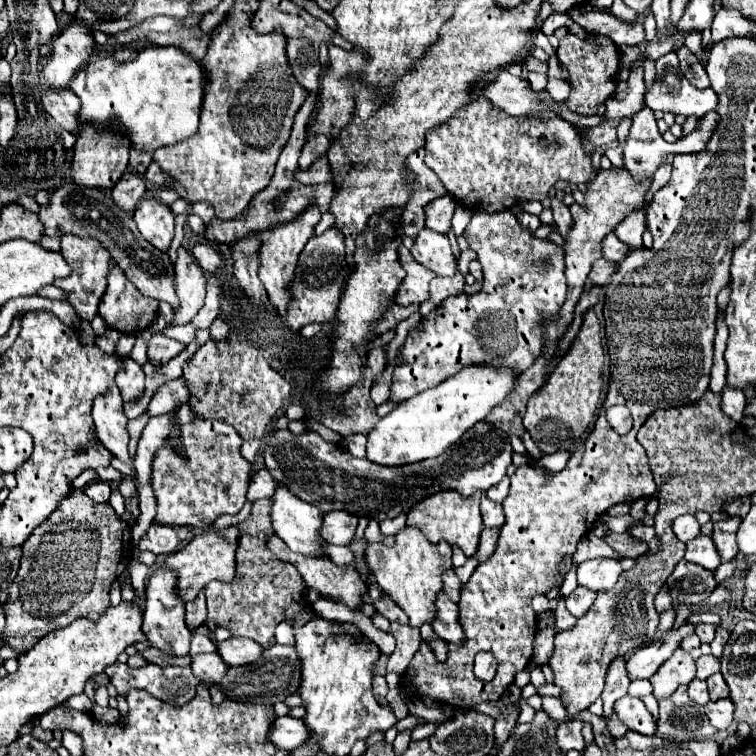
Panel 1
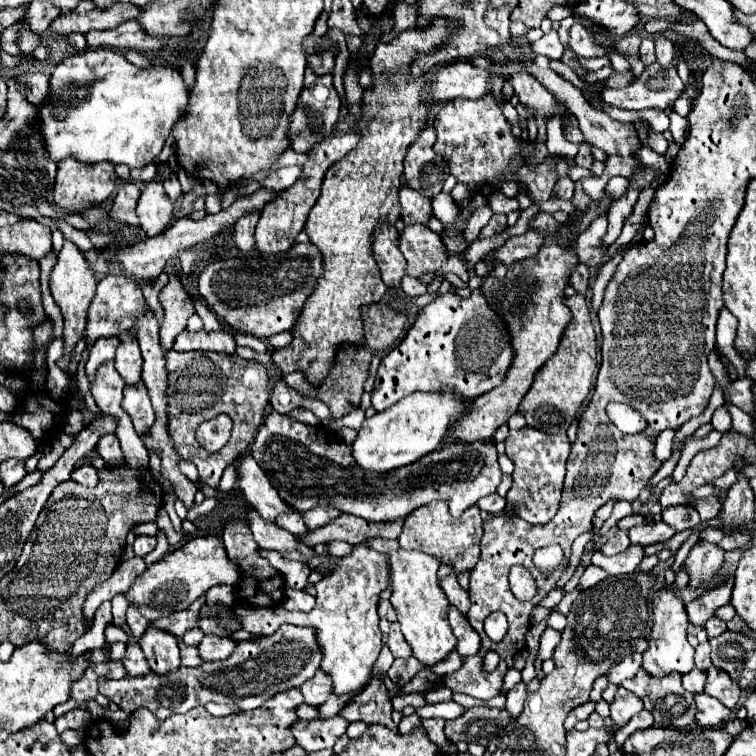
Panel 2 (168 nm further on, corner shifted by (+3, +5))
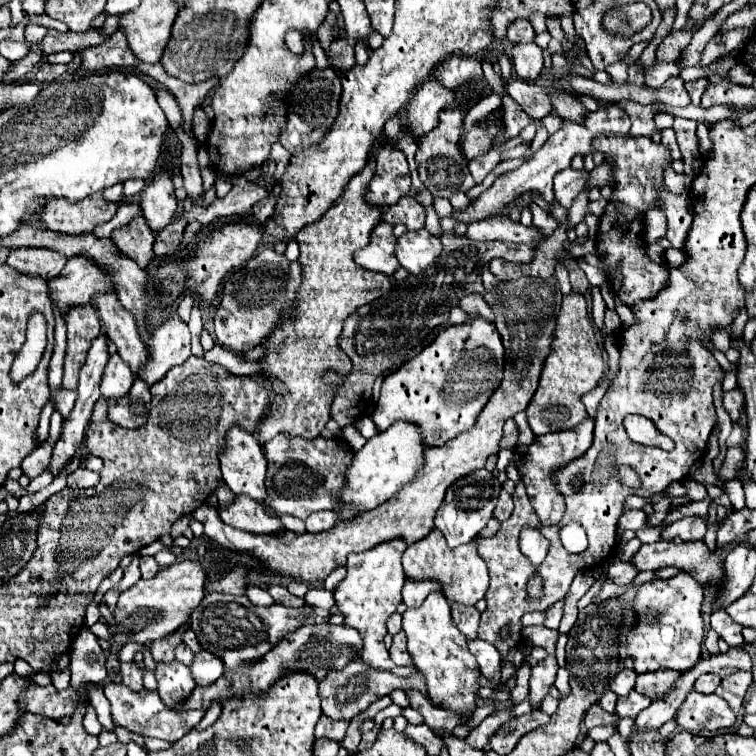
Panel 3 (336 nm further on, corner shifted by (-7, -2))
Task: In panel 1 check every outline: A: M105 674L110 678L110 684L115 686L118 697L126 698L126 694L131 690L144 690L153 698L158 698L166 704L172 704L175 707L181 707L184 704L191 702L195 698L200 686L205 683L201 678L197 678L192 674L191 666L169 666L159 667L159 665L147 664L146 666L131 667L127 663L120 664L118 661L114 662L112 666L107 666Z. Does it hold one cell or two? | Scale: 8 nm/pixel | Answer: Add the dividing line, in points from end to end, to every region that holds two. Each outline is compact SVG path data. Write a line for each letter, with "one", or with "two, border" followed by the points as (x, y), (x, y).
A: one

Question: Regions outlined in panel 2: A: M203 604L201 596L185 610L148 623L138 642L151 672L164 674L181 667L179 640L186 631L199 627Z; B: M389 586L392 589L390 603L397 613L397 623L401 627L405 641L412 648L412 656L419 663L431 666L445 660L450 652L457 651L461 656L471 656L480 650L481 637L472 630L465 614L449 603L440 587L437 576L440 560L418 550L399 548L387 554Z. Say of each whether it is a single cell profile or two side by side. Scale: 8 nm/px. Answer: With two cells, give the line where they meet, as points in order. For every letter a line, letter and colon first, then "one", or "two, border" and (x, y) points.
A: two, border (152, 624), (169, 630), (179, 639)
B: two, border (450, 603), (447, 619), (456, 639), (455, 649)

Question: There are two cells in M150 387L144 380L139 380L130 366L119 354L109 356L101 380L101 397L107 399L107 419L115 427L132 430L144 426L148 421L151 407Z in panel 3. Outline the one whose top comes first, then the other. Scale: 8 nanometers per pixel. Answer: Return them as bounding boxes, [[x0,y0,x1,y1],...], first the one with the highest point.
[[101,354,136,399],[107,377,151,430]]

